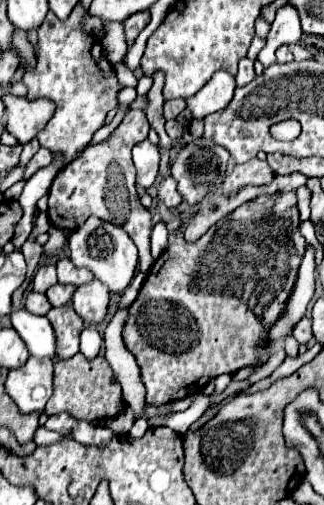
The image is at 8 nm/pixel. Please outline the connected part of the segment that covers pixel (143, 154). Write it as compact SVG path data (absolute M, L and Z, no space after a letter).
M148 139L135 145L132 149L133 163L137 169L137 183L151 187L157 179L159 169L159 150Z

